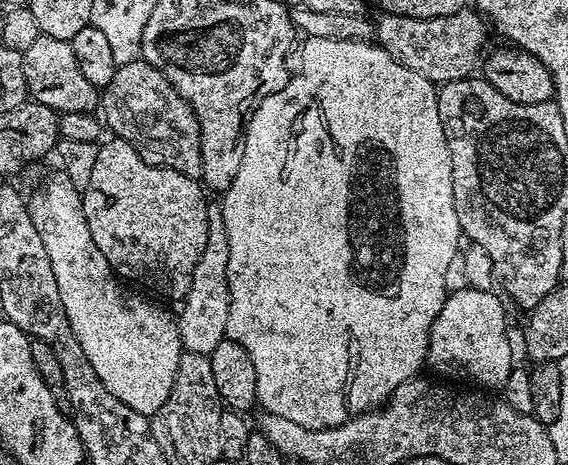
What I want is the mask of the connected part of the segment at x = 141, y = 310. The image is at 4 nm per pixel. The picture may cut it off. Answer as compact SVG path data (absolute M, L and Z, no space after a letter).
M55 171L55 176L48 177L31 194L28 219L36 226L36 234L40 234L44 250L48 250L48 262L52 262L52 274L56 274L56 290L60 290L60 302L64 306L64 314L68 314L68 326L72 326L72 334L76 342L80 342L80 350L84 350L88 362L92 362L96 378L100 378L100 382L104 382L104 386L117 400L124 402L124 406L132 406L132 410L148 418L153 416L164 402L168 402L168 394L172 394L172 382L176 382L176 370L184 351L177 319L164 309L122 289L123 281L110 267L108 258L100 254L100 246L92 242L88 218L84 218L82 194L72 186L72 182L68 182L63 172Z

